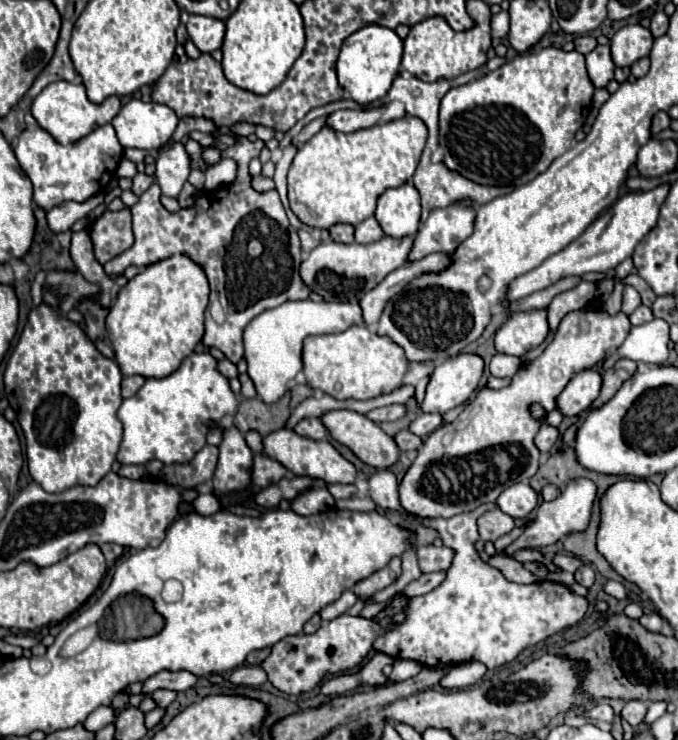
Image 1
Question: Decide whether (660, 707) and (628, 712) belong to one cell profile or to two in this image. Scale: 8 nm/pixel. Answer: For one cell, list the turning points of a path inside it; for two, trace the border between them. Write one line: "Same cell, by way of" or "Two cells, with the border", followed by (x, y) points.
Two cells, with the border (643, 723), (647, 712), (647, 706), (645, 701)

